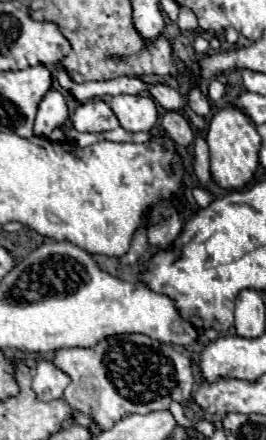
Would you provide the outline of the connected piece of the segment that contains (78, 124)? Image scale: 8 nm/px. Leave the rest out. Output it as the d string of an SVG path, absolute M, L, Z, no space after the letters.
M90 100L76 108L72 126L78 132L106 132L118 128L118 118L104 100Z

